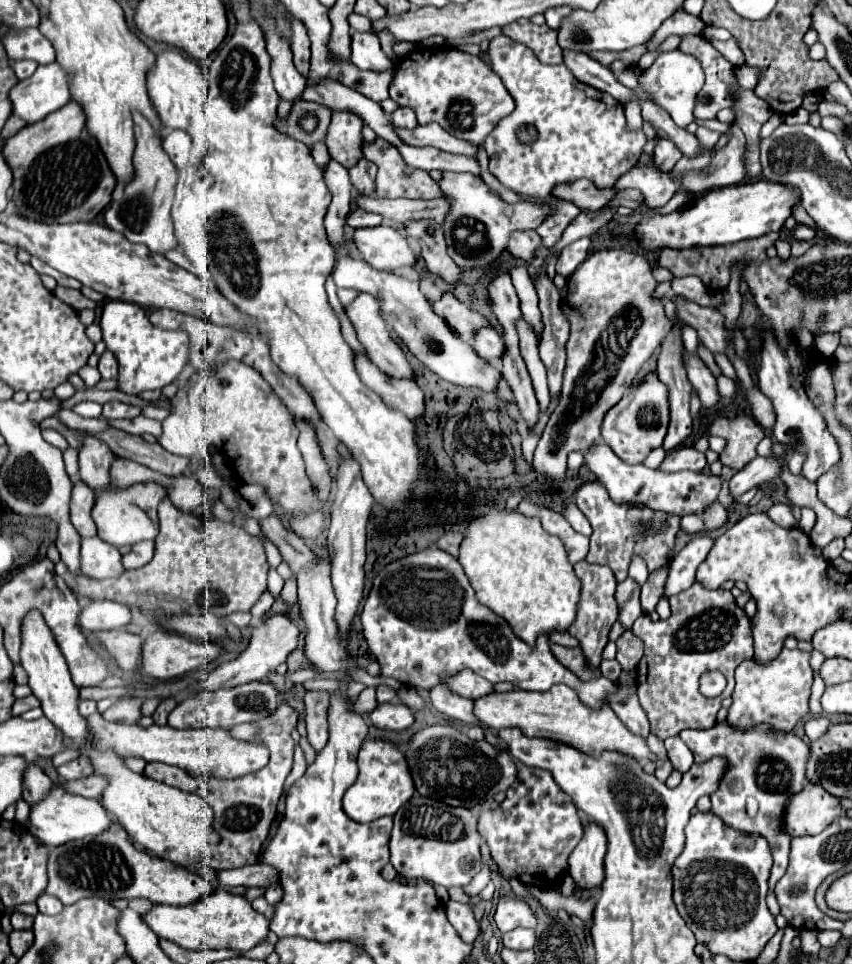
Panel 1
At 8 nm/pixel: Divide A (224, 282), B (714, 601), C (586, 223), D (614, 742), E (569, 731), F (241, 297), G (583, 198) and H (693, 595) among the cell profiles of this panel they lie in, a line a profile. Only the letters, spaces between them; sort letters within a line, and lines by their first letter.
A F
B H
C
D E
G

